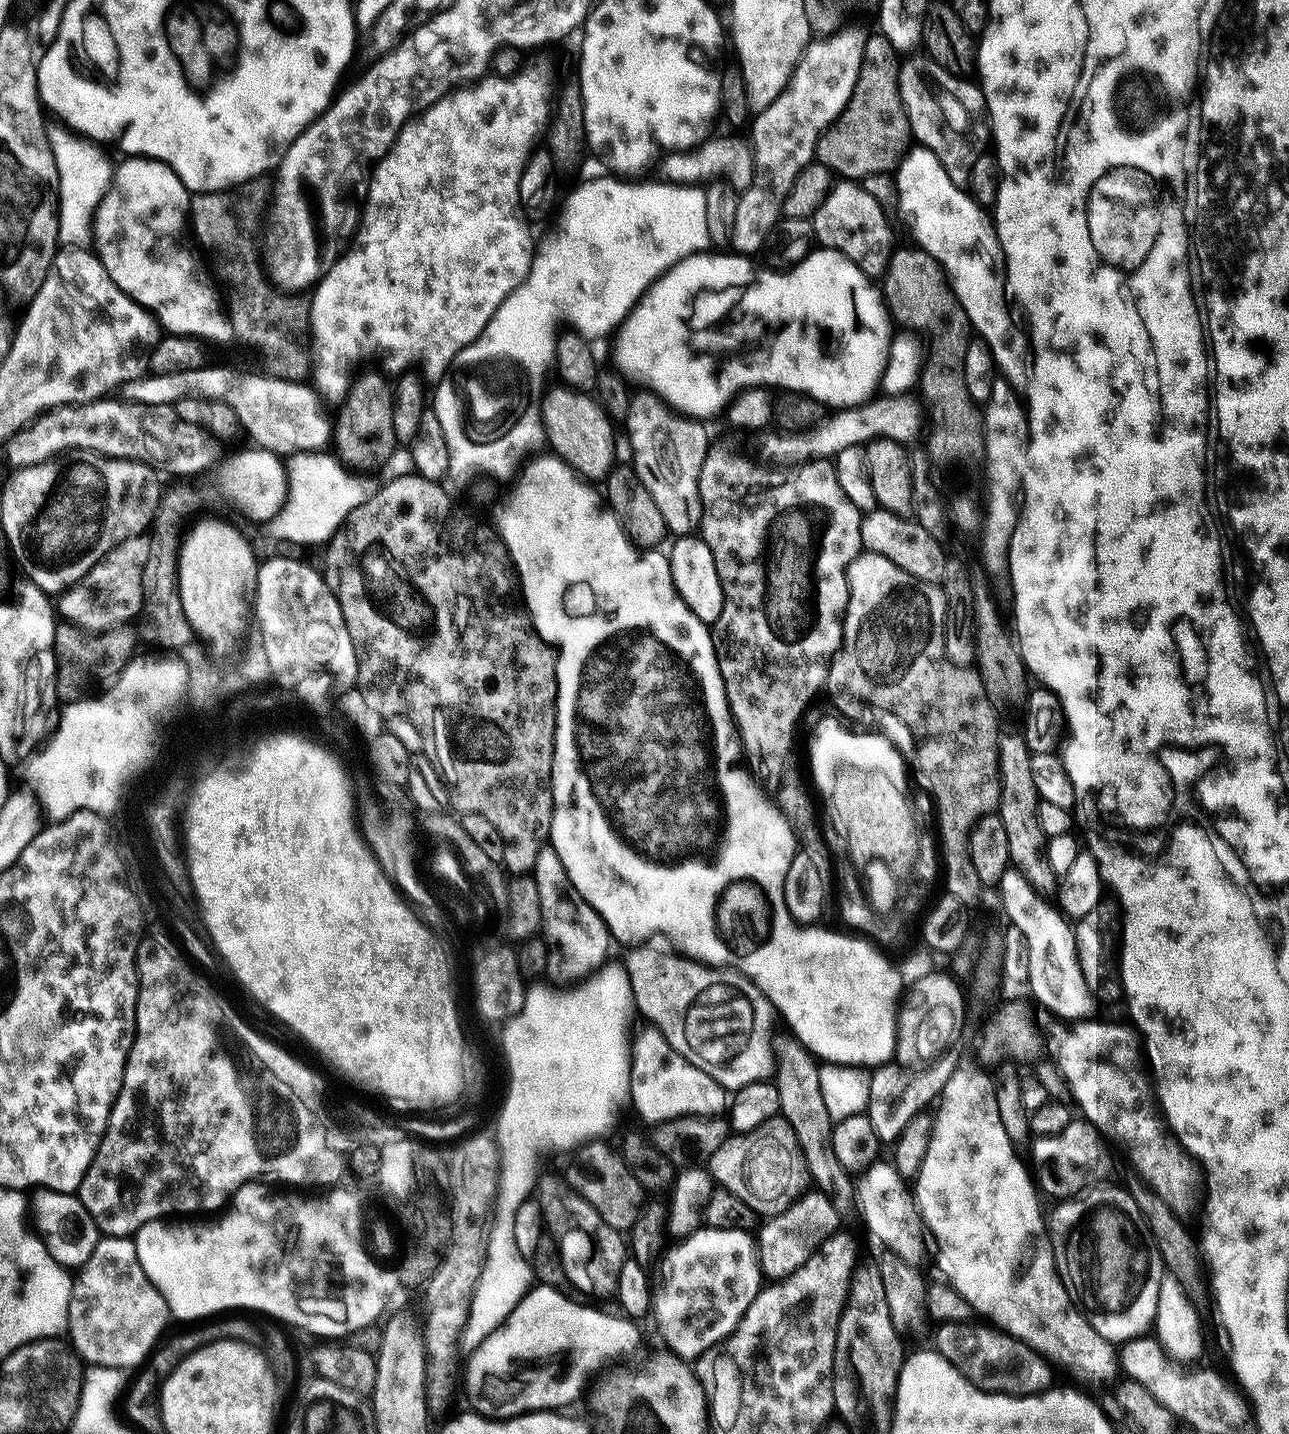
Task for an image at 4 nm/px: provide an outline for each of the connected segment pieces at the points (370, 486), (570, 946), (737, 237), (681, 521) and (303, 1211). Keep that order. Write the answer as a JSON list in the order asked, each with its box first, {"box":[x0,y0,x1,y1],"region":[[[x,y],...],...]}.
[{"box":[268,451,380,546],"region":[[[327,451],[303,453],[302,460],[293,461],[290,466],[290,472],[293,478],[289,481],[287,502],[284,503],[282,510],[278,515],[268,522],[270,534],[272,537],[296,544],[298,546],[320,546],[329,542],[337,530],[344,524],[344,520],[363,502],[368,502],[370,498],[377,493],[380,482],[374,479],[370,474],[359,474],[347,469],[347,467],[335,456]]]},{"box":[530,846,614,984],"region":[[[551,846],[544,847],[538,854],[530,879],[538,886],[538,906],[542,906],[542,939],[548,945],[548,976],[560,984],[568,984],[599,972],[609,959],[608,947],[613,947],[614,941],[608,935],[604,919],[574,890],[562,858]]]},{"box":[731,26,865,254],"region":[[[845,26],[839,32],[825,38],[816,38],[809,43],[802,53],[800,61],[792,71],[788,85],[761,112],[755,113],[751,121],[752,138],[750,137],[753,158],[753,180],[747,189],[739,193],[737,210],[735,211],[734,232],[731,247],[740,254],[756,254],[769,243],[769,236],[782,219],[784,199],[798,176],[808,164],[813,163],[816,155],[816,143],[827,132],[832,123],[840,117],[846,102],[850,102],[850,94],[854,94],[854,86],[858,82],[858,70],[862,66],[865,33],[860,33],[853,26]]]},{"box":[626,392,710,537],"region":[[[632,392],[626,421],[628,444],[632,447],[630,464],[636,469],[642,486],[650,490],[650,498],[654,498],[662,514],[662,522],[666,522],[673,537],[693,535],[699,529],[702,518],[698,482],[702,474],[702,462],[706,462],[710,445],[708,432],[700,424],[703,423],[699,419],[669,408],[655,392]]]},{"box":[134,1182,364,1338],"region":[[[256,1182],[241,1186],[218,1218],[200,1218],[197,1224],[192,1218],[180,1218],[175,1222],[151,1220],[141,1226],[134,1239],[138,1262],[142,1270],[146,1270],[146,1278],[154,1282],[175,1319],[177,1316],[180,1320],[200,1322],[217,1314],[231,1313],[228,1312],[231,1308],[249,1308],[252,1312],[273,1316],[276,1319],[273,1321],[281,1325],[310,1331],[316,1338],[338,1338],[338,1322],[334,1318],[326,1318],[328,1312],[324,1310],[326,1294],[322,1292],[322,1274],[326,1274],[326,1270],[354,1266],[354,1260],[360,1262],[364,1252],[360,1247],[358,1224],[354,1226],[356,1230],[352,1230],[350,1224],[350,1232],[344,1224],[332,1224],[332,1202],[322,1202],[322,1194],[275,1196],[259,1187],[263,1188]]]}]

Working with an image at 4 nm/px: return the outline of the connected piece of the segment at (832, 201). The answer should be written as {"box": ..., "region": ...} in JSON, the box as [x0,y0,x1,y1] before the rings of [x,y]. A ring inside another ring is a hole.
{"box":[810,178,894,278],"region":[[[847,178],[837,179],[810,219],[812,234],[819,247],[834,248],[837,252],[842,252],[869,278],[883,277],[894,251],[892,228],[888,225],[890,216],[866,192],[860,182]]]}

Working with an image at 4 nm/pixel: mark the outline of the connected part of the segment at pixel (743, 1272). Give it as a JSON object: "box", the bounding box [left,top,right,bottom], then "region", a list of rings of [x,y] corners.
{"box":[651,1226,762,1362],"region":[[[701,1226],[683,1237],[672,1249],[659,1257],[660,1281],[657,1279],[652,1293],[651,1319],[656,1319],[656,1328],[664,1339],[663,1347],[679,1360],[696,1362],[715,1344],[723,1345],[742,1322],[750,1302],[760,1293],[762,1273],[758,1244],[752,1232],[722,1230]]]}

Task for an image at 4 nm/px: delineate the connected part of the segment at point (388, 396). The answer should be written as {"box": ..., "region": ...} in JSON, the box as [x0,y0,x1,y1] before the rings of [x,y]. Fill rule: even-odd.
{"box":[334,371,398,470],"region":[[[383,371],[363,372],[349,383],[348,395],[339,405],[340,413],[337,416],[335,413],[334,416],[335,455],[352,470],[377,469],[384,465],[391,458],[392,452],[398,448],[392,409],[393,385]]]}

